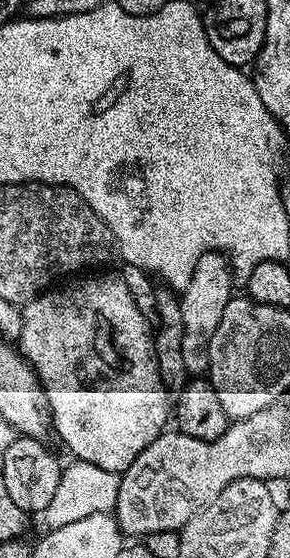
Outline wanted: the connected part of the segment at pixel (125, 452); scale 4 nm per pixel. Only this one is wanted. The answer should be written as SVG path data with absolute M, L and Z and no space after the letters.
M122 275L95 276L92 280L83 280L80 284L73 285L72 288L63 288L60 292L55 291L40 292L28 304L22 305L22 324L17 339L18 351L23 359L31 365L31 369L35 371L40 384L43 385L51 407L54 435L57 434L63 439L64 446L72 452L70 455L76 460L93 462L93 466L101 466L101 470L122 474L129 466L133 466L133 458L137 458L137 454L141 454L141 450L145 450L145 446L149 446L164 432L173 412L172 397L169 395L168 388L161 382L161 374L157 370L152 325L145 318L145 314L141 314L141 310L137 310L137 302L133 302L133 294L129 294L129 286L125 286Z

